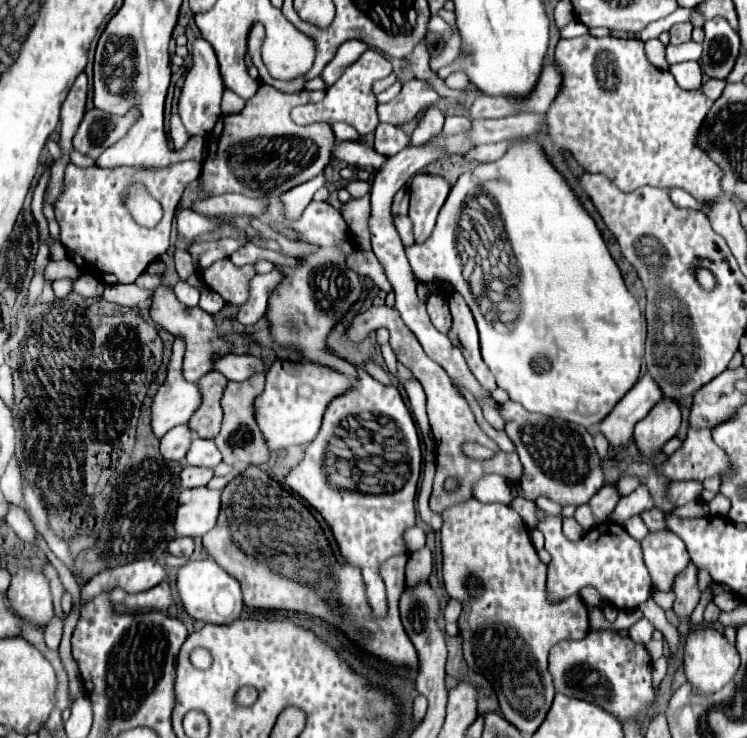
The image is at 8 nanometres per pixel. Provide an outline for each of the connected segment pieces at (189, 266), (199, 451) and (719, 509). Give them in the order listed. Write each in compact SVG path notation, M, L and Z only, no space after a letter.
M175 249L175 268L180 279L186 281L194 272L191 256L183 249Z
M195 439L185 459L195 467L217 467L221 463L221 453L211 439Z
M717 495L717 497L709 503L709 509L711 509L713 515L723 515L723 517L726 517L730 508L731 502L729 499L725 499L725 497L721 497L721 495Z

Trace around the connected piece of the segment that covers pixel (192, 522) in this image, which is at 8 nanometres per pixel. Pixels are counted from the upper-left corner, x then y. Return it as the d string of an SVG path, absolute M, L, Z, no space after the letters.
M195 487L185 489L179 497L179 511L175 519L175 531L181 537L203 537L215 527L221 509L219 489Z

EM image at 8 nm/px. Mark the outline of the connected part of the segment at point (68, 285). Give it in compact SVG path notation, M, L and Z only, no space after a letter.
M71 279L53 281L53 291L55 291L57 299L67 299L67 295L73 291L73 281Z

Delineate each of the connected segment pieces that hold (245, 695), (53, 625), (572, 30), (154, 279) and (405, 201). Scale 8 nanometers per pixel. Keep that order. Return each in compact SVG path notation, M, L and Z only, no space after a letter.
M247 688L240 689L235 697L236 703L241 706L247 706L254 703L258 698L256 689L247 690Z
M53 617L49 623L45 623L41 627L47 647L51 647L51 649L57 649L59 647L61 635L63 635L63 625L65 625L65 619L63 617Z
M573 19L571 23L567 23L561 29L561 37L565 37L565 39L574 38L577 35L585 35L585 33L587 33L587 27L579 19Z
M143 272L135 281L135 284L147 290L153 290L162 283L162 279L157 276L151 276Z
M403 187L403 189L395 195L391 211L393 211L395 217L399 217L399 215L407 215L407 207L409 207L409 191L407 191L407 187Z

